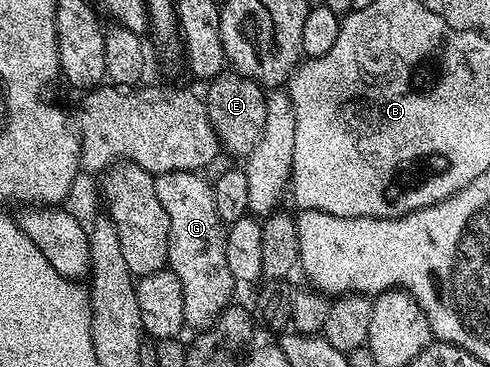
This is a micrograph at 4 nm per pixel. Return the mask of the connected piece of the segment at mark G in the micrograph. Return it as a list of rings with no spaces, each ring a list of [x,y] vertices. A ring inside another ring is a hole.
[[[171,171],[155,177],[155,192],[159,192],[159,204],[163,204],[163,212],[167,212],[169,221],[169,261],[168,269],[183,284],[183,314],[185,325],[193,332],[208,330],[220,318],[221,313],[234,301],[233,287],[235,281],[227,264],[227,248],[225,247],[227,226],[221,221],[219,212],[215,212],[213,187],[200,173],[194,171]]]

